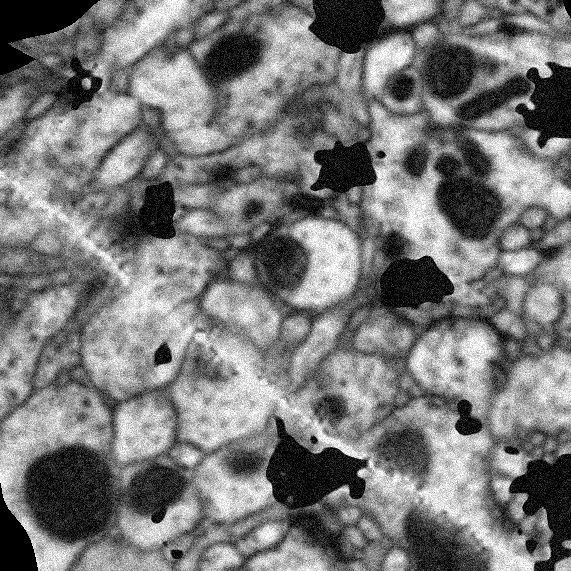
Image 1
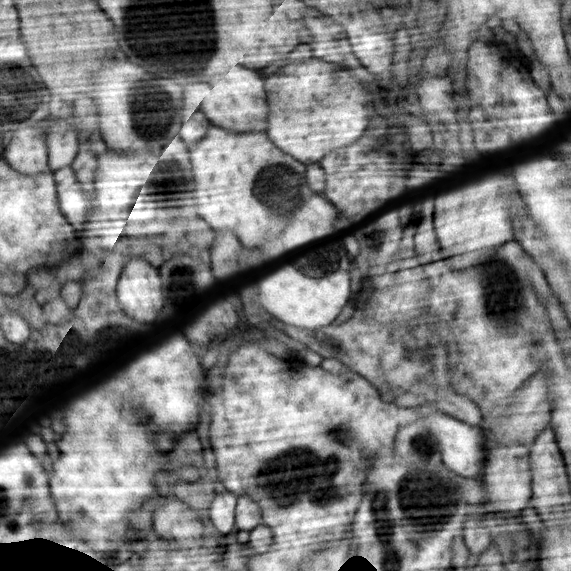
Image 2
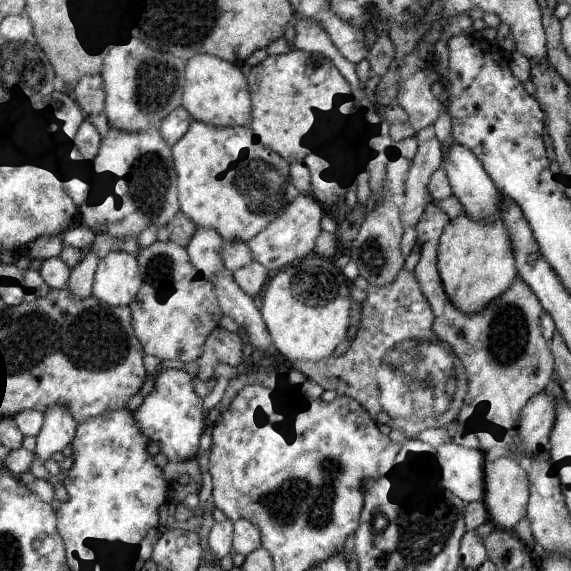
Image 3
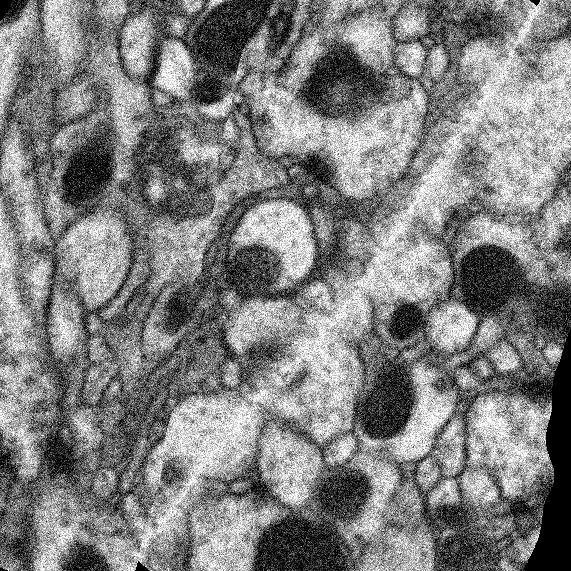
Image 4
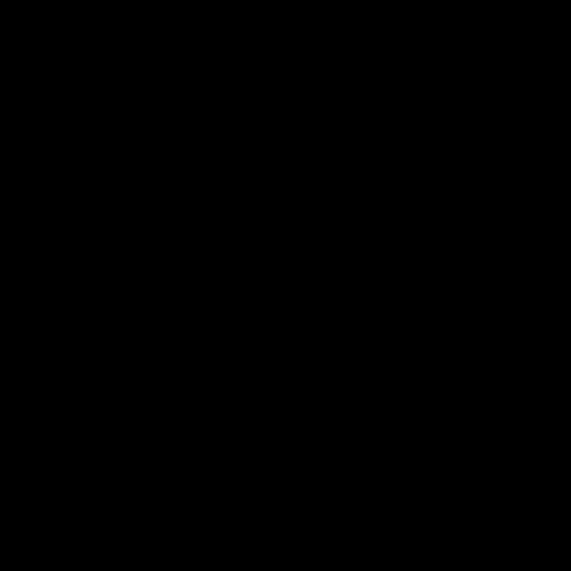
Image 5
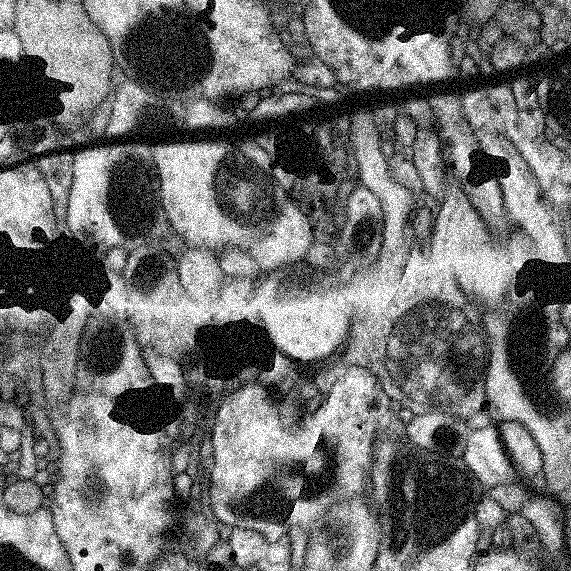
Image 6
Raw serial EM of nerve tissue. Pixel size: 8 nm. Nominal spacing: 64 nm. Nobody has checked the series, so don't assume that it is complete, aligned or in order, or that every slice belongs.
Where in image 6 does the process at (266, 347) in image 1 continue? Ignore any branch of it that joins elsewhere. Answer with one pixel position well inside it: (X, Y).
(293, 235)

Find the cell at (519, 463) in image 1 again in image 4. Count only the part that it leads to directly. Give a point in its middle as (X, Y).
(552, 224)

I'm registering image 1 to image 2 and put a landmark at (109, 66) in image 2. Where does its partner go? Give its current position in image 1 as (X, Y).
(128, 537)

